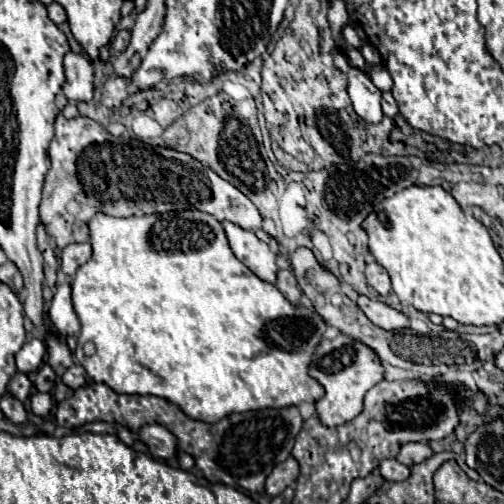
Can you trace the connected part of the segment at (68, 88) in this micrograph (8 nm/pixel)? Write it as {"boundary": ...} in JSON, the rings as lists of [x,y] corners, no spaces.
{"boundary":[[[77,52],[65,54],[65,86],[63,92],[69,102],[89,102],[93,98],[93,64],[87,56]]]}

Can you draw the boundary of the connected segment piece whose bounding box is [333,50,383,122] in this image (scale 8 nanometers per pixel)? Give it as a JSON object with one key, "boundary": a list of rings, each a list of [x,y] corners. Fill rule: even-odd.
{"boundary":[[[335,50],[333,58],[335,66],[349,78],[349,96],[355,112],[367,122],[379,122],[383,118],[381,92],[375,88],[375,84],[363,70],[357,70],[347,62],[347,56],[341,54],[341,50]]]}

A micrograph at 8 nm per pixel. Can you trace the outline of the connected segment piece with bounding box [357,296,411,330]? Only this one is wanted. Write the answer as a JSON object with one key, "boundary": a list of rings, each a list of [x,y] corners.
{"boundary":[[[359,296],[357,298],[357,306],[365,312],[365,316],[373,324],[381,326],[383,330],[401,330],[401,328],[409,328],[411,326],[409,318],[403,312],[399,312],[399,310],[379,302],[379,300],[369,300],[367,296]]]}

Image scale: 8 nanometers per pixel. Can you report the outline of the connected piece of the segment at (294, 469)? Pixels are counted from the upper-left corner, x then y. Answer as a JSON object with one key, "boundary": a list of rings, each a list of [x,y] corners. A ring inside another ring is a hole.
{"boundary":[[[289,456],[283,464],[277,464],[273,472],[267,476],[267,482],[265,482],[267,494],[279,496],[289,484],[297,480],[297,476],[299,476],[299,462],[293,456]]]}

